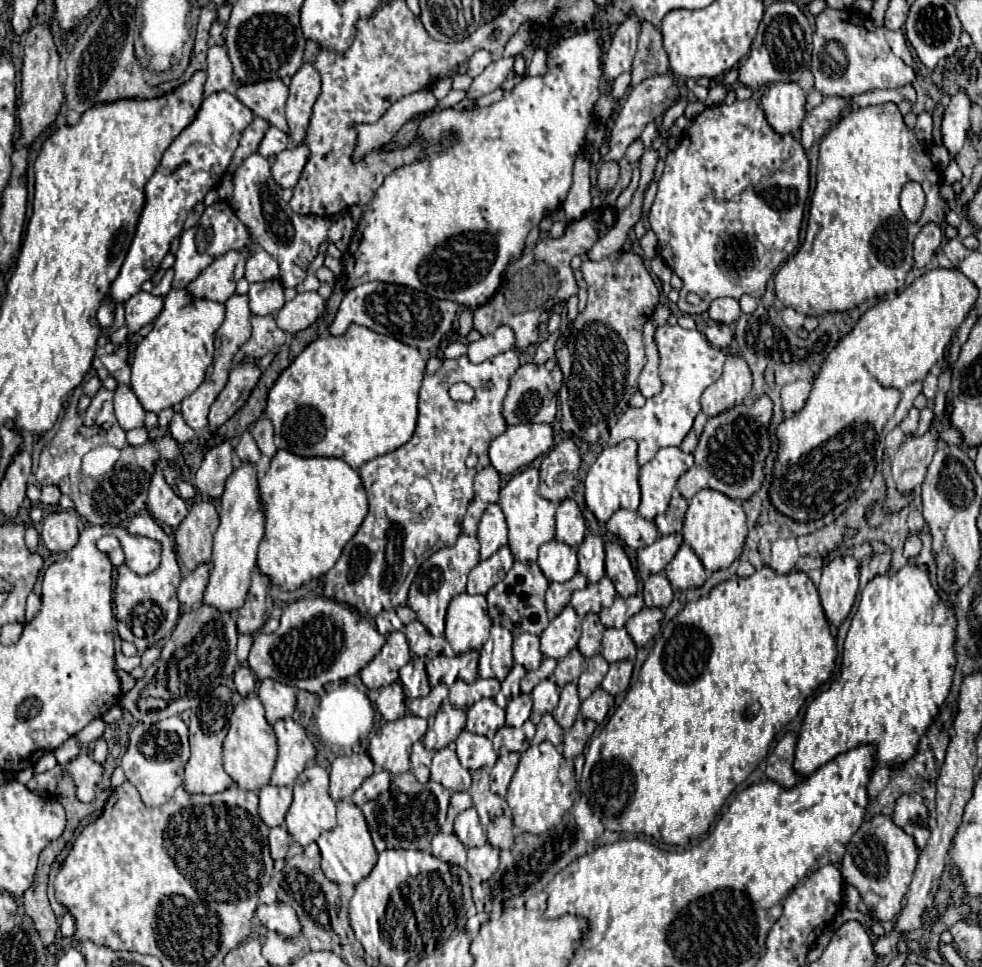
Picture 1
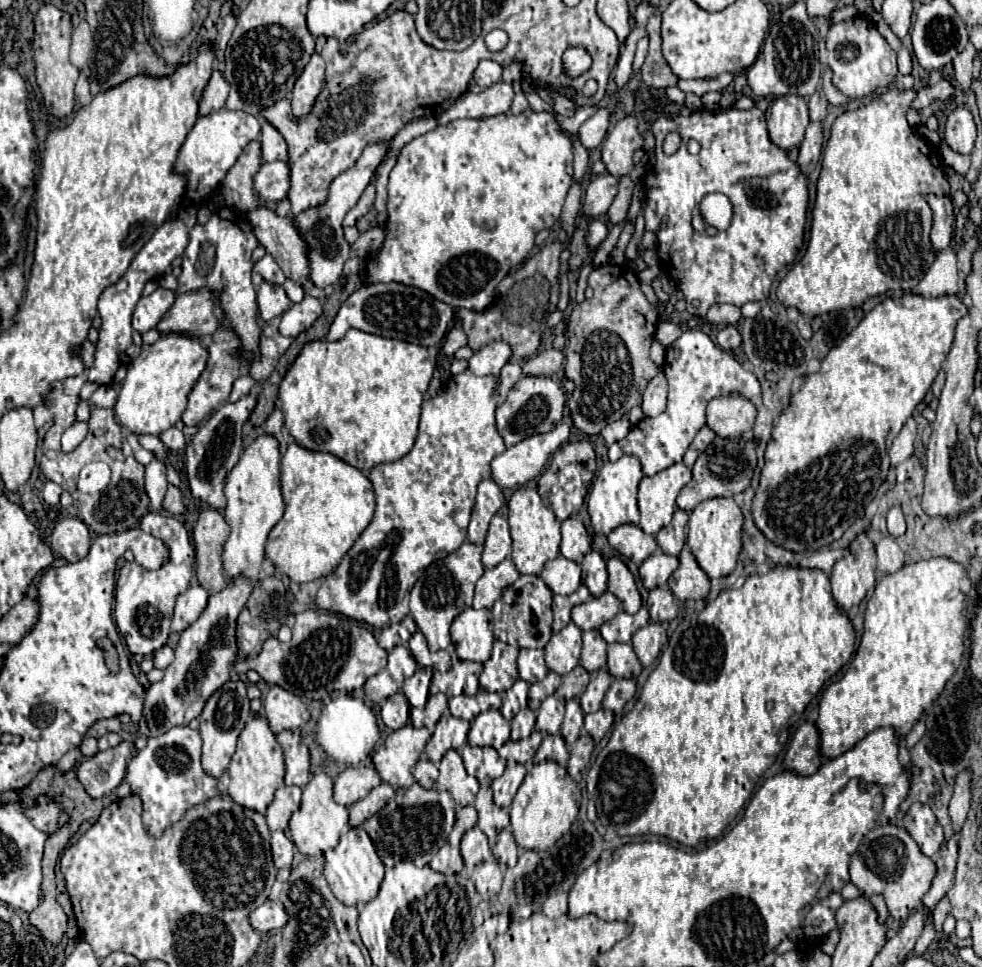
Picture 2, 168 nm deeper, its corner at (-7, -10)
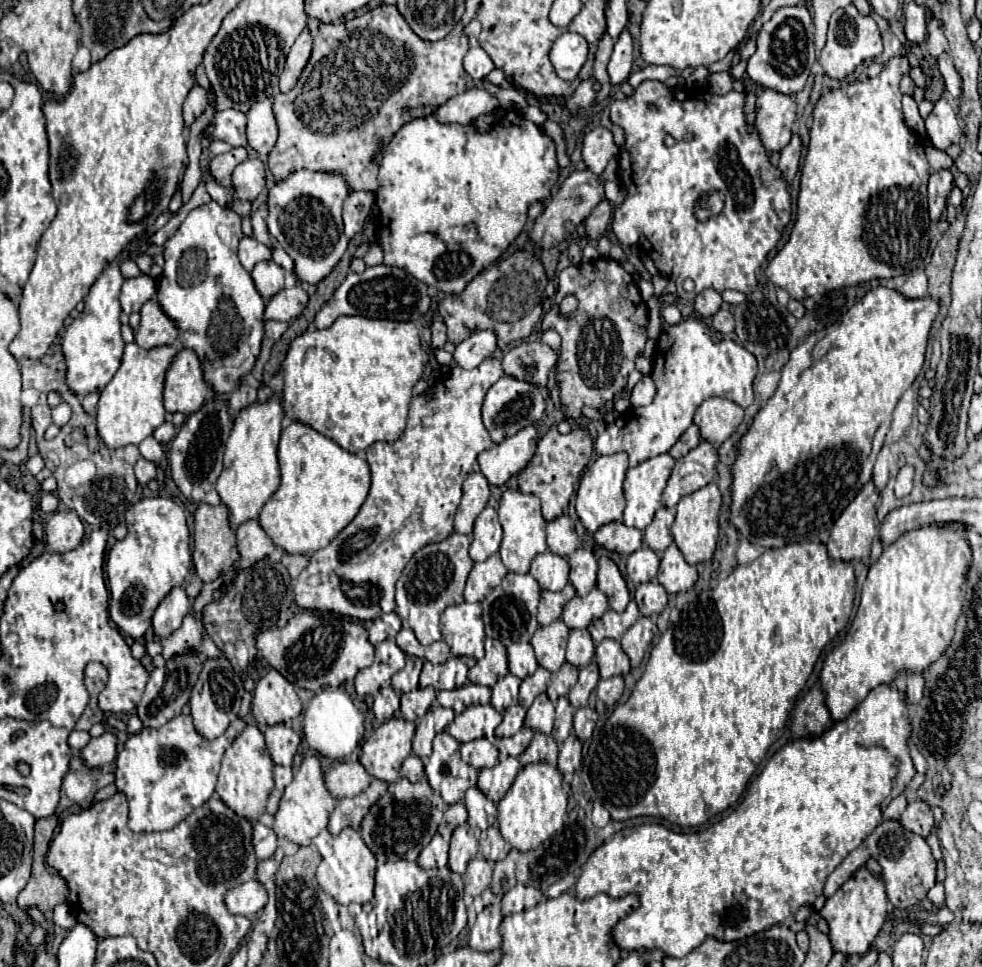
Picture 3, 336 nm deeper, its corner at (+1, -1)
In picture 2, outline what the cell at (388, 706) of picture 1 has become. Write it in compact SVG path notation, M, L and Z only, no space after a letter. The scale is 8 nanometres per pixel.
M403 692L389 696L381 706L381 718L387 728L397 730L409 722L409 702L405 700Z

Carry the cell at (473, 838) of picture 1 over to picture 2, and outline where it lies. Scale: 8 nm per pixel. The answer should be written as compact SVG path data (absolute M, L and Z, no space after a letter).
M473 826L469 832L465 832L465 836L461 838L461 856L465 860L467 870L483 860L493 860L487 836L481 832L481 828Z

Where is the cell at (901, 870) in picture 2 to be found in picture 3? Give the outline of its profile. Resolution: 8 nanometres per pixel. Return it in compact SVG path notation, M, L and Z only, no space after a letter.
M883 821L855 851L851 851L845 861L829 875L823 895L831 897L851 875L857 871L869 857L875 857L883 869L887 897L897 909L909 909L927 897L927 891L935 885L935 859L927 841L919 835L913 835L899 821Z

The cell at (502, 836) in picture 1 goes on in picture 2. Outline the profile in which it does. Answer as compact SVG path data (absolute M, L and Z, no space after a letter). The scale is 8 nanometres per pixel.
M509 828L505 832L497 834L497 844L493 846L493 854L495 854L497 862L501 866L505 866L505 868L511 866L509 862L517 860L517 842L515 842L515 838L513 838Z

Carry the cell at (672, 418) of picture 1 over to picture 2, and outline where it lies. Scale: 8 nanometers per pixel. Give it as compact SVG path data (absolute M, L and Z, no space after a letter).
M701 330L683 332L667 348L663 372L669 380L667 410L657 418L643 418L641 422L637 422L631 428L631 432L621 442L612 444L607 452L612 462L625 454L635 454L641 460L645 476L653 476L665 470L667 466L683 460L685 450L693 442L699 428L705 424L705 406L711 398L731 394L731 392L741 392L751 400L757 400L761 396L761 388L755 374L745 370L733 358L733 354L717 348L711 342L711 338Z

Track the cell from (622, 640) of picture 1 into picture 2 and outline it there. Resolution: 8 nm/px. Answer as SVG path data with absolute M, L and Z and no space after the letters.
M609 644L607 666L613 678L637 678L641 674L641 662L631 644Z

